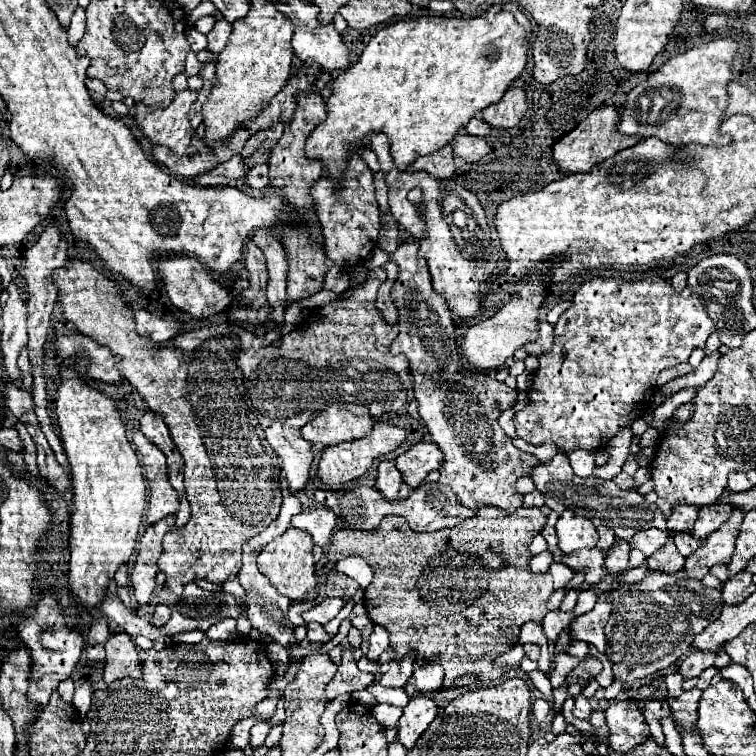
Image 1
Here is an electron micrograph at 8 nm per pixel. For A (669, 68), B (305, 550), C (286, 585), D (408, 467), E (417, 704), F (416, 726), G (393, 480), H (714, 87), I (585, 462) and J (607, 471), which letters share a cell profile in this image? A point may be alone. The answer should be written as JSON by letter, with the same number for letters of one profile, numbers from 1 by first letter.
{"A":1,"B":2,"C":2,"D":3,"E":4,"F":4,"G":5,"H":1,"I":6,"J":7}

